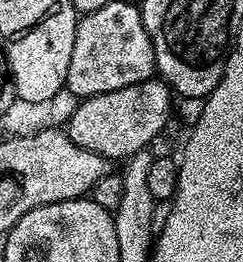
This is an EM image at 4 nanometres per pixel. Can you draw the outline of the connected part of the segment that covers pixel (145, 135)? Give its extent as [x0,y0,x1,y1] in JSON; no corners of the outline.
[66,77,173,161]

